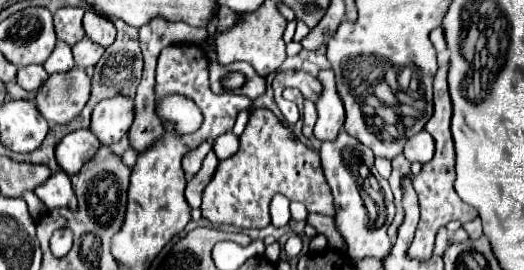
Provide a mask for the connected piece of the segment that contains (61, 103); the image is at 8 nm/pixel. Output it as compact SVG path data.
M84 69L50 75L36 93L38 111L48 123L66 125L84 109L90 97L90 77Z

